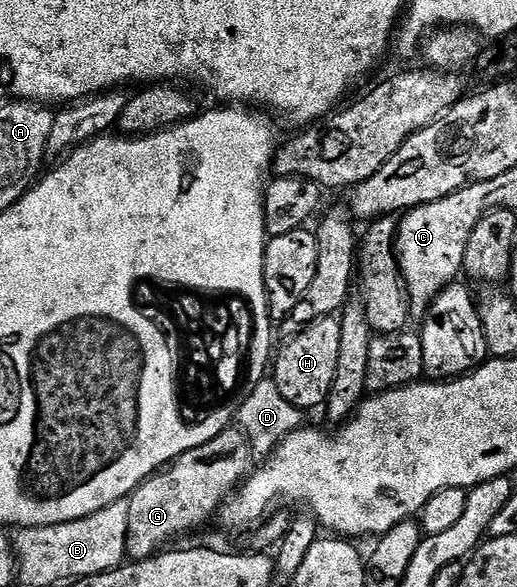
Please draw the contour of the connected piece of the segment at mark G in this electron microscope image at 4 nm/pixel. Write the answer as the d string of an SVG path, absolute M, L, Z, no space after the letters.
M237 426L221 431L212 441L188 449L165 469L143 481L128 496L128 541L126 554L131 560L151 559L173 539L202 527L219 514L220 508L251 470L252 454L248 436Z

